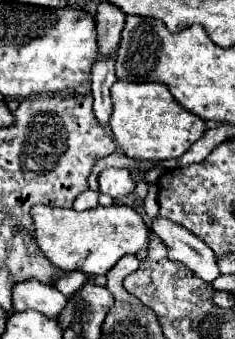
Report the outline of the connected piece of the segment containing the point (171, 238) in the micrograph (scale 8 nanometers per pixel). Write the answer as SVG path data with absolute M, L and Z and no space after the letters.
M157 216L151 222L151 230L167 244L167 248L169 248L167 254L171 256L171 260L183 262L187 268L191 268L203 280L219 278L215 254L193 232L189 232L187 228L175 224L167 218L161 218L161 216Z

